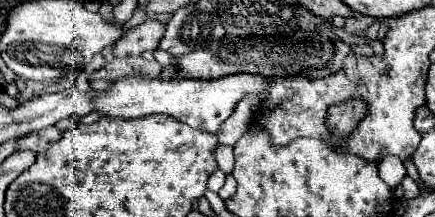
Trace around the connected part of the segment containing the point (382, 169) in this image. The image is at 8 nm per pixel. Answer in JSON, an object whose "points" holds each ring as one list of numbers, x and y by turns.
{"points":[[387,155,383,157,383,161,379,163,379,175,391,185,391,187,397,187,401,183,401,179,405,177,405,167,401,163,399,157,395,155]]}

